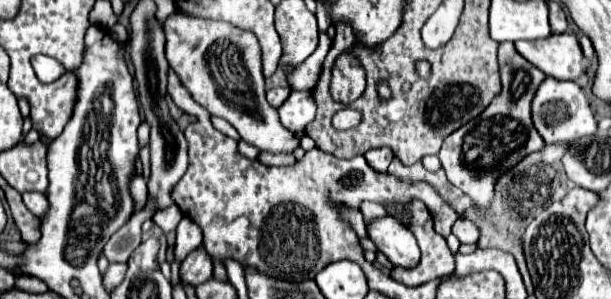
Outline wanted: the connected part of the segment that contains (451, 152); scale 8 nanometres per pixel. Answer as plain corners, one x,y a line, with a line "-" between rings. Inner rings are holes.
502,42
498,46
498,64
500,64
500,78
502,78
502,90
500,94
486,106
486,110
458,128
454,134
450,134
442,150
436,156
426,156
424,168
430,172
440,170
440,162
444,172
448,172
448,180
462,188
464,194
468,194
478,208
488,208
494,194
494,182
498,174
514,166
518,158
524,158
526,154
542,148
542,138
538,136
538,130
534,130
532,118
530,118
530,98
534,96
534,90
542,84
542,78
546,78
536,66
526,62
520,54
516,54
512,42

